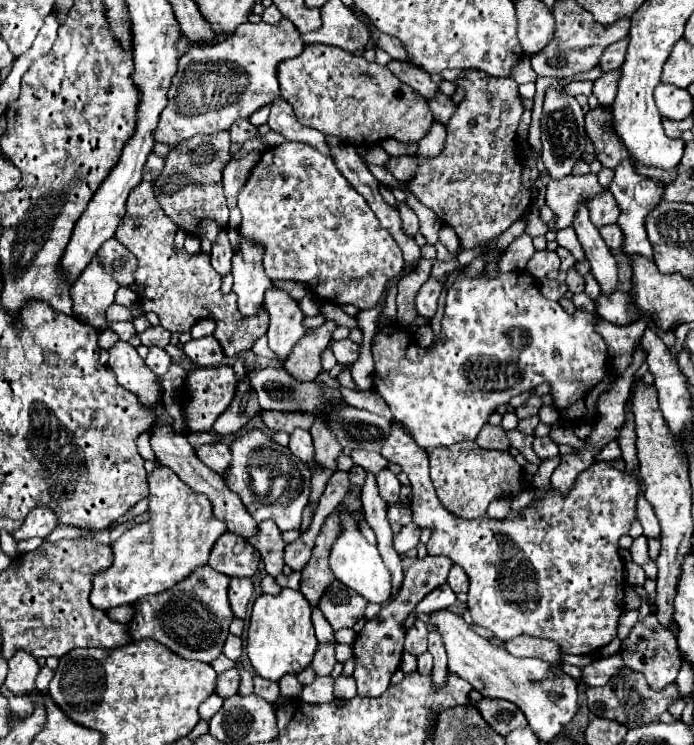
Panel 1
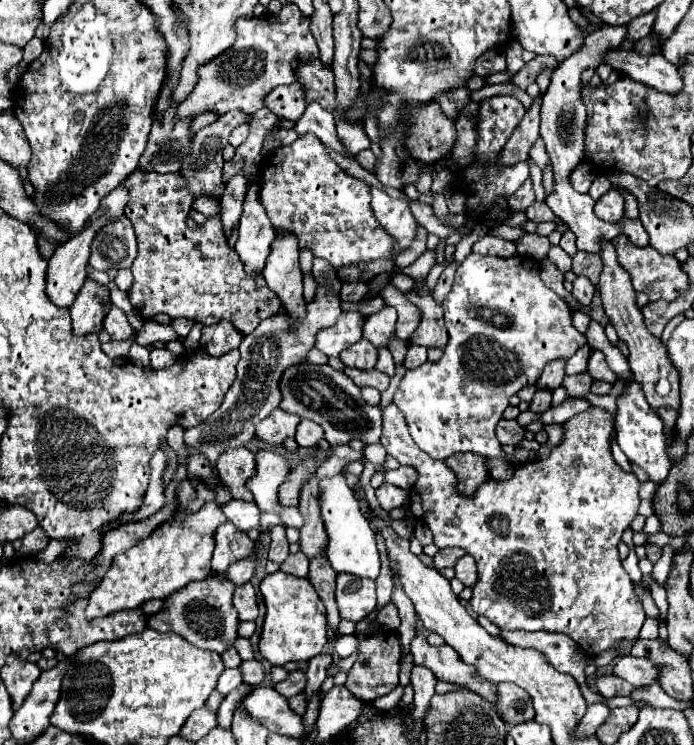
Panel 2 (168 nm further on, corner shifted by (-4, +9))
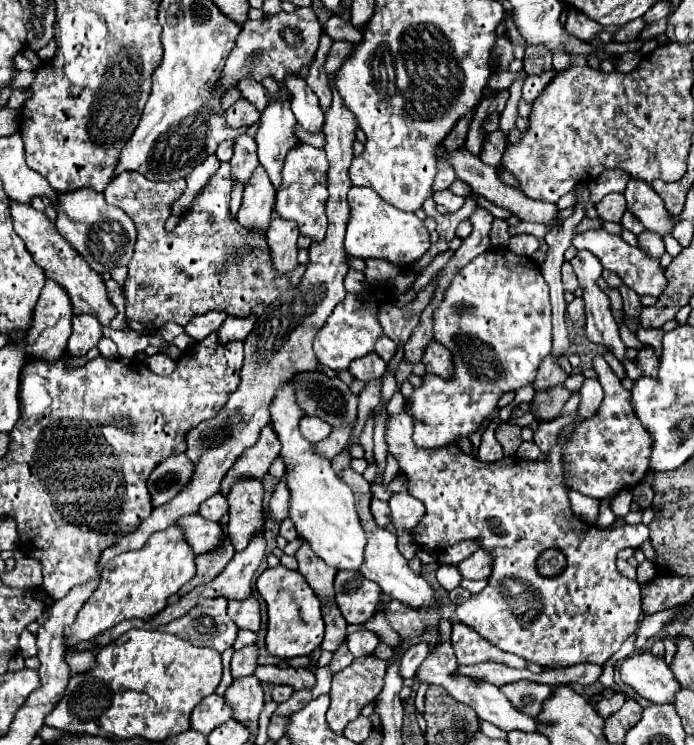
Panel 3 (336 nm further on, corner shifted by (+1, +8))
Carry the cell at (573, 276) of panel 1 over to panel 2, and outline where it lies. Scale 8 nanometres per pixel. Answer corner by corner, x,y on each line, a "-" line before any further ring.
579,275
573,281
573,295
581,305
589,305
593,301
593,293
595,293
595,285
587,277

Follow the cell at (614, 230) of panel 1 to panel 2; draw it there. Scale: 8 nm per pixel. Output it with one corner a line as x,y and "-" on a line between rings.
621,217
617,223
619,223
619,227
621,227
621,233
623,233
631,243
635,243
635,245
639,245
639,247
649,245
649,235
645,233
645,229
643,229
643,225
641,225
639,219

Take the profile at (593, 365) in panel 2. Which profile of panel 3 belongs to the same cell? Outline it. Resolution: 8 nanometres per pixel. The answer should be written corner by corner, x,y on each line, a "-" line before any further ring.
602,356
594,358
594,370
604,388
604,400
596,414
584,420
572,434
570,442
562,448
564,458
564,484
584,496
606,500
624,488
634,488
650,472
652,436
644,430
634,414
630,390
626,390
616,374
610,370

